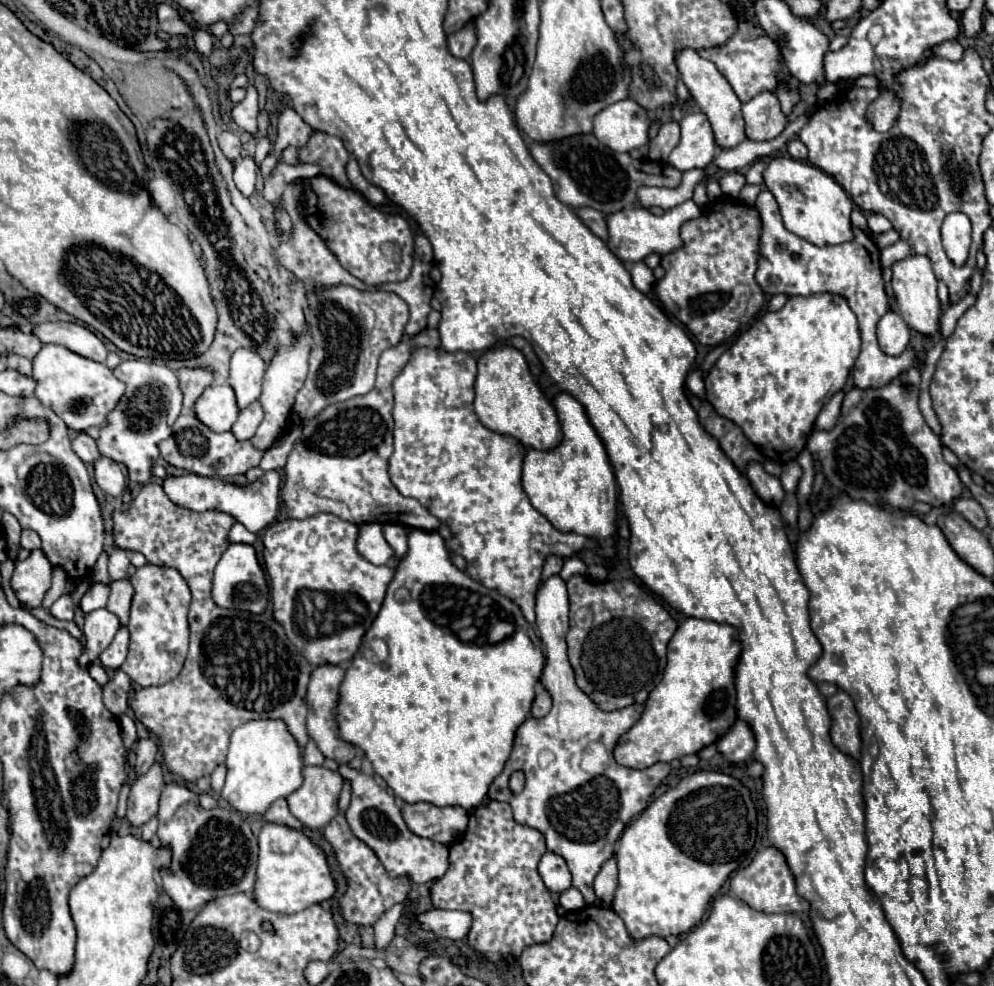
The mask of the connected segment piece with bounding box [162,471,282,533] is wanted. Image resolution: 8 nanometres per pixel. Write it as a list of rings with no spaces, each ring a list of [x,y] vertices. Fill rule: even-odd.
[[[266,471],[260,481],[246,483],[244,487],[218,481],[218,479],[210,479],[210,477],[202,477],[202,475],[194,475],[194,473],[170,475],[162,483],[164,493],[178,507],[186,507],[192,511],[218,509],[218,511],[230,513],[232,517],[236,517],[238,523],[242,523],[252,533],[264,531],[276,519],[276,513],[280,507],[280,485],[282,485],[282,475],[278,471]]]

